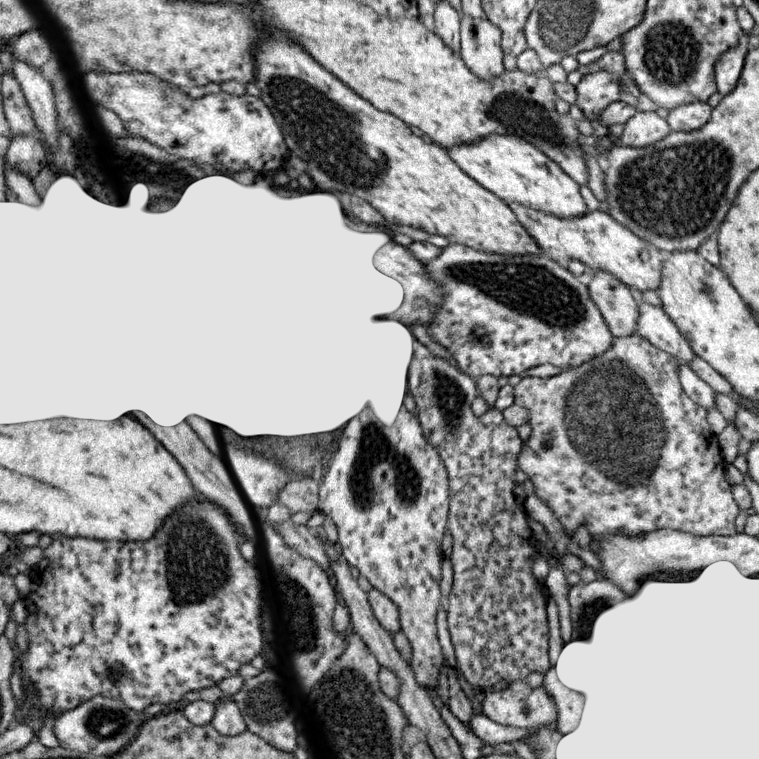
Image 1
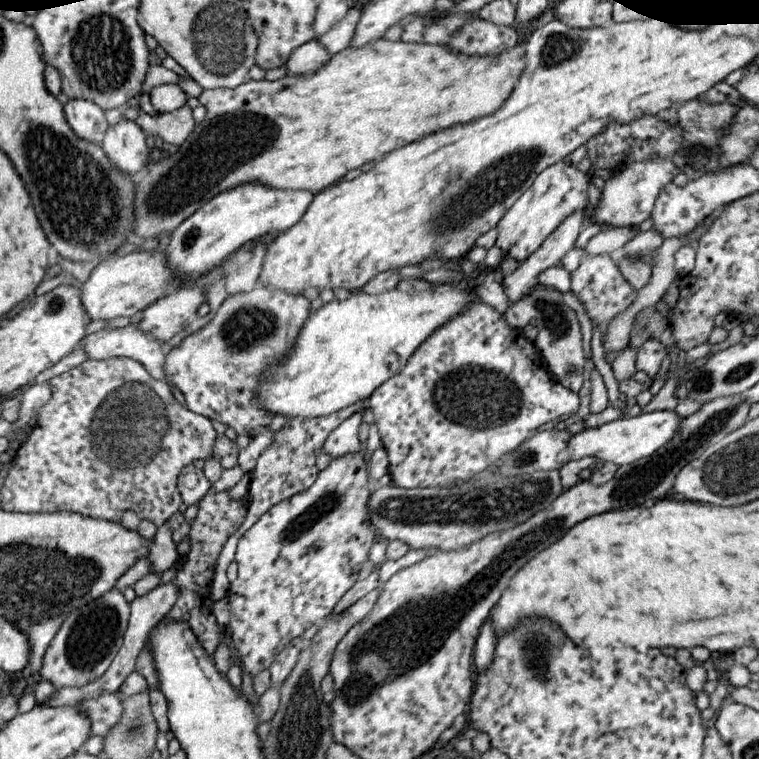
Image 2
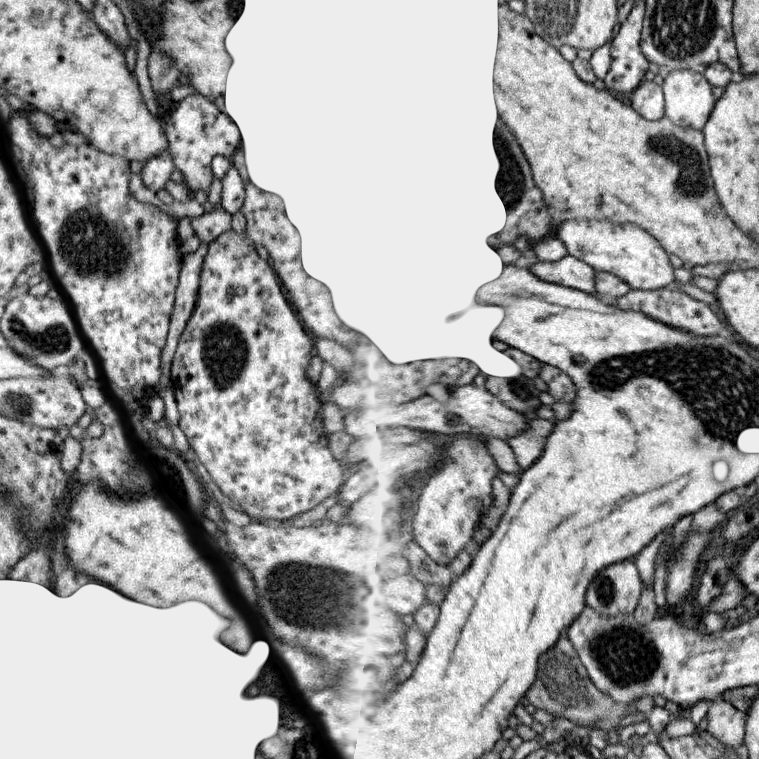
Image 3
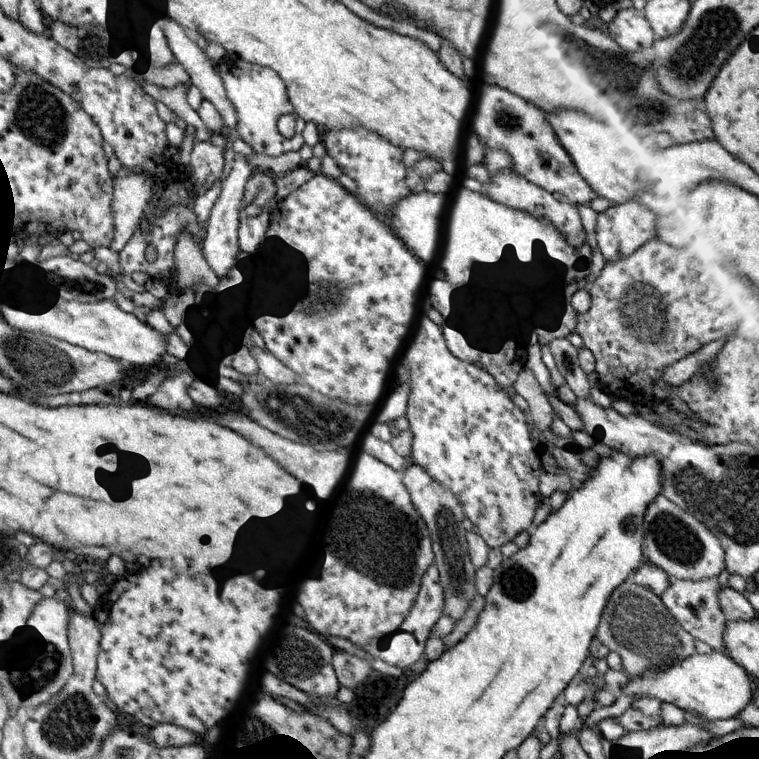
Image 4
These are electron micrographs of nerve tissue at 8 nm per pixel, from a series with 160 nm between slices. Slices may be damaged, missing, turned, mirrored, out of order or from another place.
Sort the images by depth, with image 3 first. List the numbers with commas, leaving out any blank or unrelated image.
3, 4, 2, 1

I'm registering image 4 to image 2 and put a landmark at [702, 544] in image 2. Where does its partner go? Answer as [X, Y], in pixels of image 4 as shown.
[79, 442]

